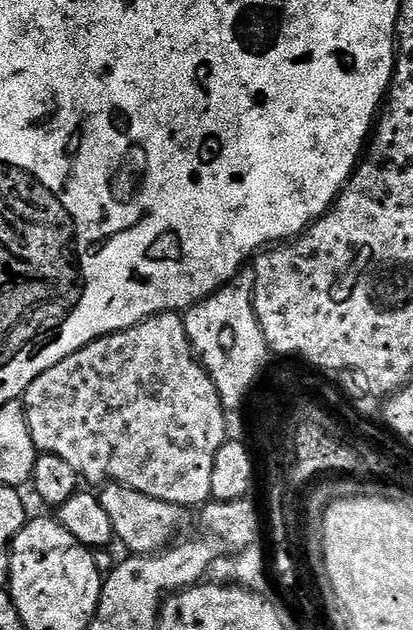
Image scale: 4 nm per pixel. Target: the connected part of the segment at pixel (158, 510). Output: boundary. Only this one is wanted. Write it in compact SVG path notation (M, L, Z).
M106 483L100 489L99 495L103 510L107 510L111 517L114 537L118 541L122 540L129 547L130 553L139 556L152 556L154 552L170 547L187 516L186 509L177 504L147 498L147 494L139 494L139 490L131 490L122 484Z

